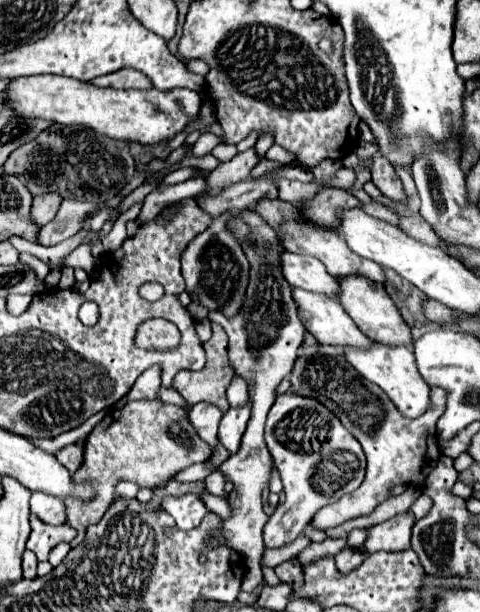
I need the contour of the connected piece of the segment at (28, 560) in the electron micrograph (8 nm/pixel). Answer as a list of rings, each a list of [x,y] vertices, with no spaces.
[[[26,550],[24,556],[22,556],[22,572],[24,572],[24,578],[36,578],[36,564],[38,564],[38,560],[36,560],[34,552]]]

